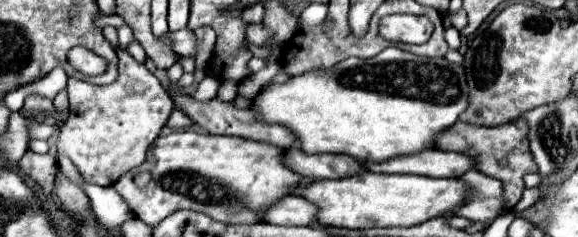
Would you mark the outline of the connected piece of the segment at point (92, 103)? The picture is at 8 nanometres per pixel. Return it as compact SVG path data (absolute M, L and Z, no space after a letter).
M117 50L117 56L119 56L119 78L109 86L93 86L89 82L69 78L67 96L69 96L71 114L61 126L61 134L57 140L57 152L67 156L77 166L85 182L97 184L97 186L111 186L125 172L133 170L135 166L141 166L145 162L147 148L159 136L161 128L167 124L167 118L173 110L171 96L143 64L135 62L127 50Z

